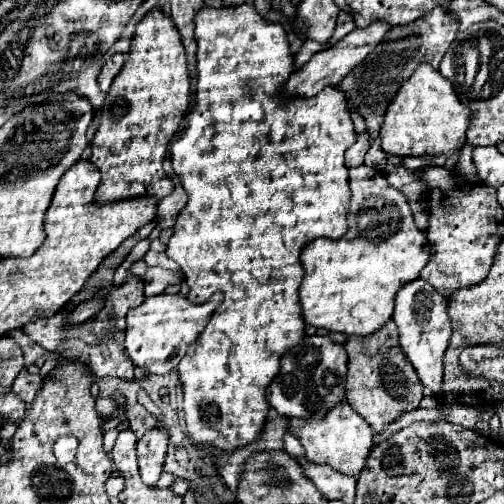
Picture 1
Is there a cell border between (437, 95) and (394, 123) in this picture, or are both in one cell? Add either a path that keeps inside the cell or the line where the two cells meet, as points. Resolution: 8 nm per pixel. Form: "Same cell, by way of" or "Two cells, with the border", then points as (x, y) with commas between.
Same cell, by way of (420, 116)

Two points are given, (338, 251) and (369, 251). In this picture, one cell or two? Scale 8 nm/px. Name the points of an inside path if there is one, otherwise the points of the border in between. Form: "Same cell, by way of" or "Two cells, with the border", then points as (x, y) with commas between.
Same cell, by way of (357, 249)

